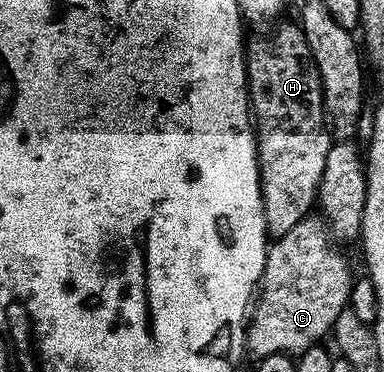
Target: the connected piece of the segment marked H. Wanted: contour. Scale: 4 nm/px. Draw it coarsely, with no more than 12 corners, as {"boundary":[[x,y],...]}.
{"boundary":[[302,25],[246,47],[267,233],[312,213],[333,141]]}

